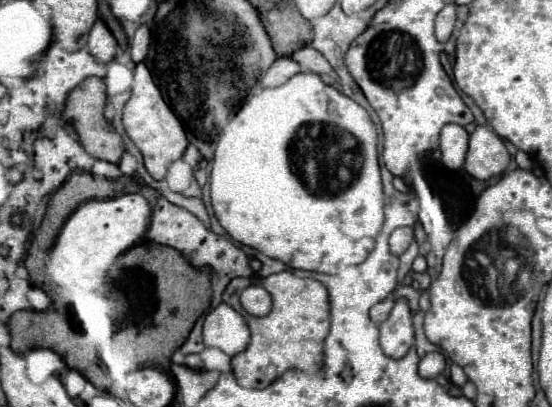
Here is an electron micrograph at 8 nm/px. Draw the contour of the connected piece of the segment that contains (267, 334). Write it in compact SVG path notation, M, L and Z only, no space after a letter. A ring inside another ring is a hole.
M292 271L274 273L264 279L258 275L248 279L232 279L230 287L224 291L224 301L244 315L252 331L248 349L232 357L234 375L242 387L266 387L270 383L270 363L276 367L278 377L286 369L300 369L306 373L320 369L324 339L330 333L330 299L328 289L322 283L316 283L316 279L296 277ZM240 285L262 285L272 295L272 311L264 317L248 315L240 307Z

